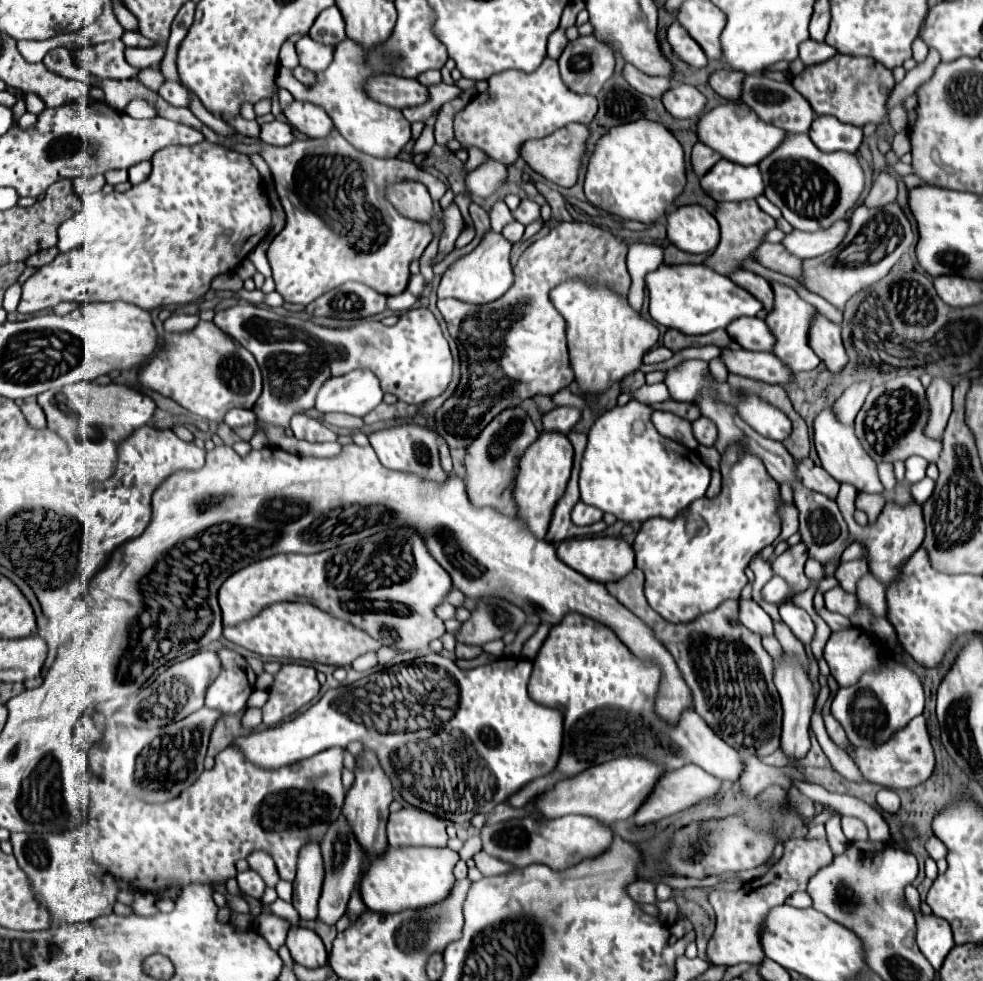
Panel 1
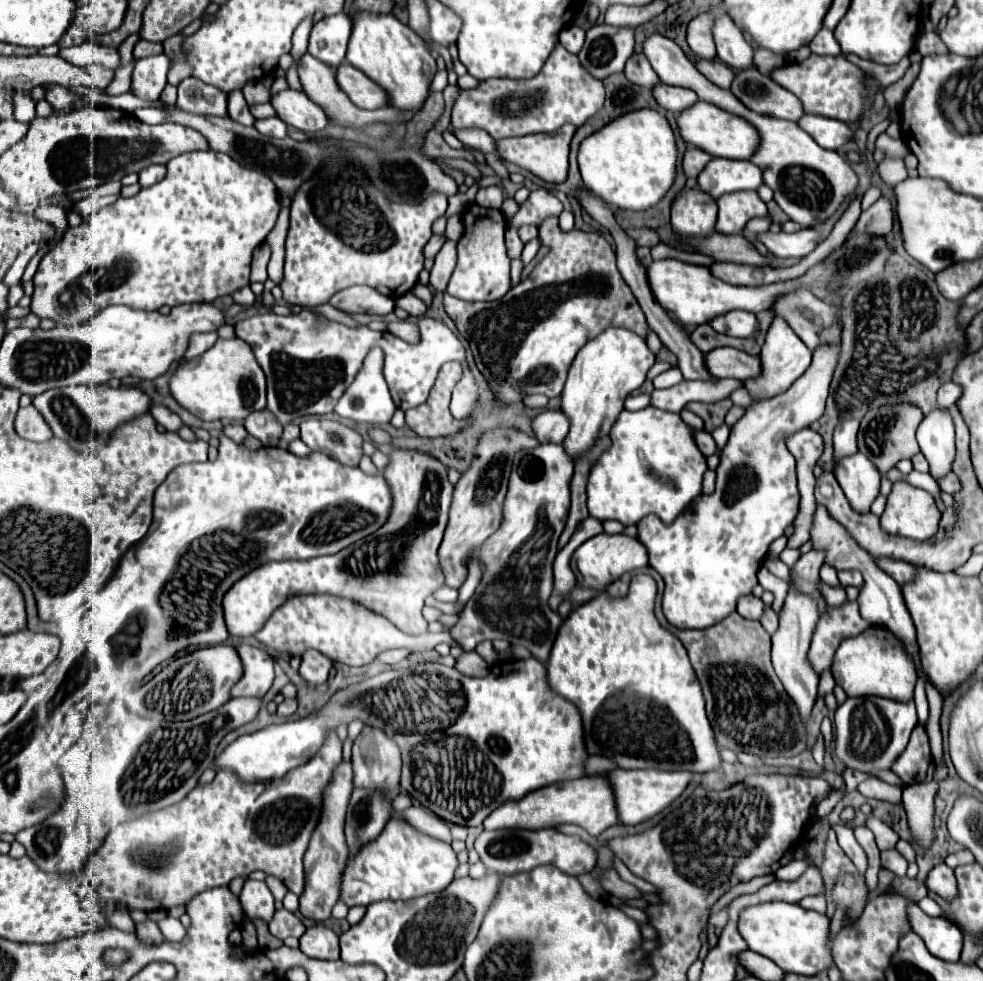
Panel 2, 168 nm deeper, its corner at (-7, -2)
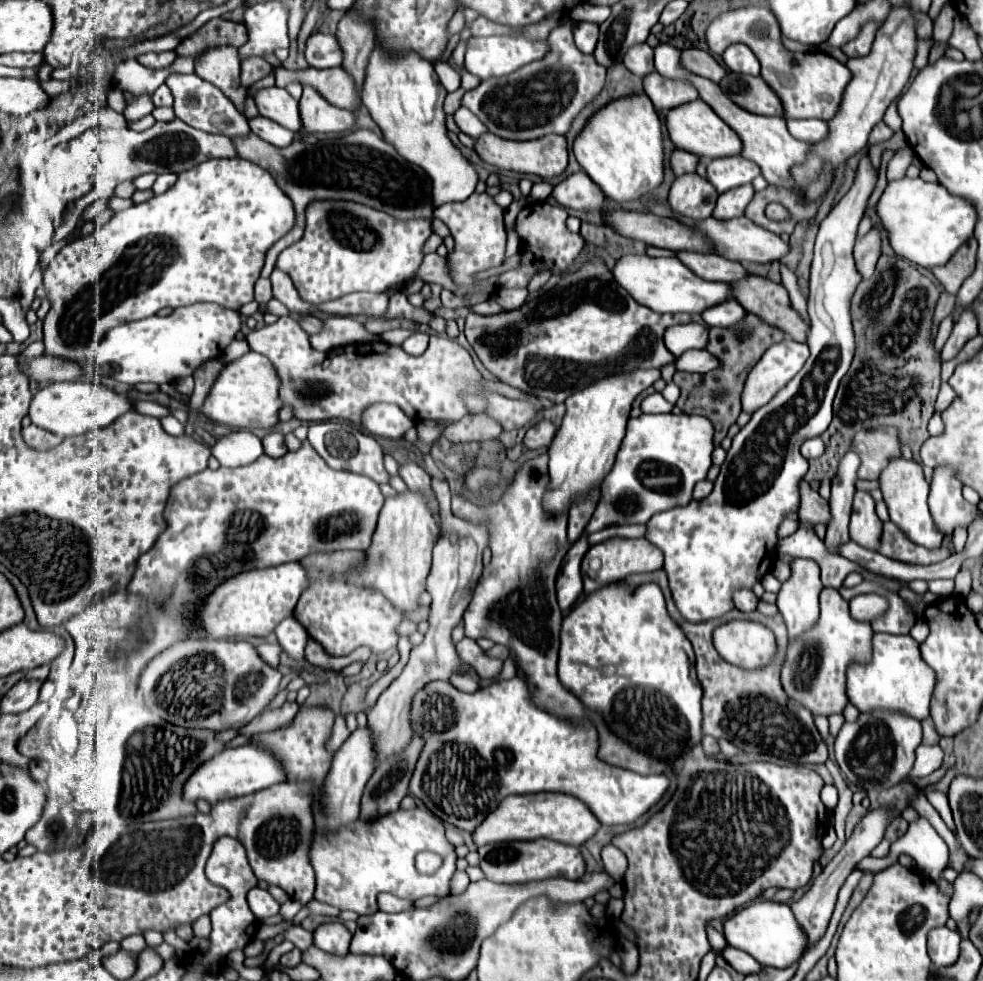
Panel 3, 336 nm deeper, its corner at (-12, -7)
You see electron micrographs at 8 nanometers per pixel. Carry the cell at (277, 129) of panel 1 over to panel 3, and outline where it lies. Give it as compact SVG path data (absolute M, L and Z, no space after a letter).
M254 117L248 121L250 123L250 129L254 135L258 135L260 139L276 145L276 147L288 147L294 139L294 133L284 129L282 125L266 119L266 117Z

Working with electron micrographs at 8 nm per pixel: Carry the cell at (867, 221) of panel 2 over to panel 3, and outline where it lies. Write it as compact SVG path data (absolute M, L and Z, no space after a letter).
M872 229L866 237L856 239L854 245L854 261L858 273L862 275L862 281L868 281L872 277L878 257L880 257L880 233Z

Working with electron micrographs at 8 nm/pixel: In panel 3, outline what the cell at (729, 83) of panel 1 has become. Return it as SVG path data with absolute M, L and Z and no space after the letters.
M682 49L680 65L692 75L706 77L714 83L718 83L726 75L726 71L718 65L718 61L708 51L702 51L702 49Z

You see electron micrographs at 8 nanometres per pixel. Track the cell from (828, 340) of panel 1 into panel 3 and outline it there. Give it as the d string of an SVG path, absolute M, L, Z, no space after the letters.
M746 275L736 283L730 283L734 299L750 313L756 313L766 323L780 327L794 341L804 341L808 335L808 325L792 309L788 291L782 283L772 283L766 277Z

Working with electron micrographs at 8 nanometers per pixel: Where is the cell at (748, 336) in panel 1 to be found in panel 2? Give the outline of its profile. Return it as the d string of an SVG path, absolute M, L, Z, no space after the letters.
M733 310L733 314L723 314L721 318L715 318L711 326L721 334L731 334L735 338L749 338L757 332L759 322L749 312Z

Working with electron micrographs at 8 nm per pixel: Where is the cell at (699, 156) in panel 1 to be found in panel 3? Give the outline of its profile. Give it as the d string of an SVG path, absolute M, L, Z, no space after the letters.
M674 149L670 155L670 167L674 171L674 175L684 175L684 173L694 173L698 165L698 157L694 153L682 151L682 149Z

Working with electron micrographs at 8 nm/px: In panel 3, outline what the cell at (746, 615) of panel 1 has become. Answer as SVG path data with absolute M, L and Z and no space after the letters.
M740 589L740 591L734 591L732 601L734 601L734 607L740 611L754 611L758 597L750 589Z

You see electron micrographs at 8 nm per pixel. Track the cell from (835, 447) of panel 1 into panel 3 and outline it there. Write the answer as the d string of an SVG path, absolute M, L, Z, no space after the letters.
M856 491L850 517L850 539L870 551L878 551L882 521L874 511L874 499L868 491Z

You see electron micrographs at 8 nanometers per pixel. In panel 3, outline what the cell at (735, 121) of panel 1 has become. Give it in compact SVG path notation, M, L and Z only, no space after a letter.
M696 99L694 103L684 103L682 107L674 107L674 111L668 111L666 129L676 149L690 151L698 157L708 157L708 159L732 157L732 155L740 155L742 149L742 141L738 139L738 135L702 99Z

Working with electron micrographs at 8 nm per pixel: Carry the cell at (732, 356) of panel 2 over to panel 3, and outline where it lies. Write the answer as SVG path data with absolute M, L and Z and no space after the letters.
M690 349L676 359L676 369L678 371L708 373L714 367L718 367L718 359L714 359L714 355L710 355L706 349Z

